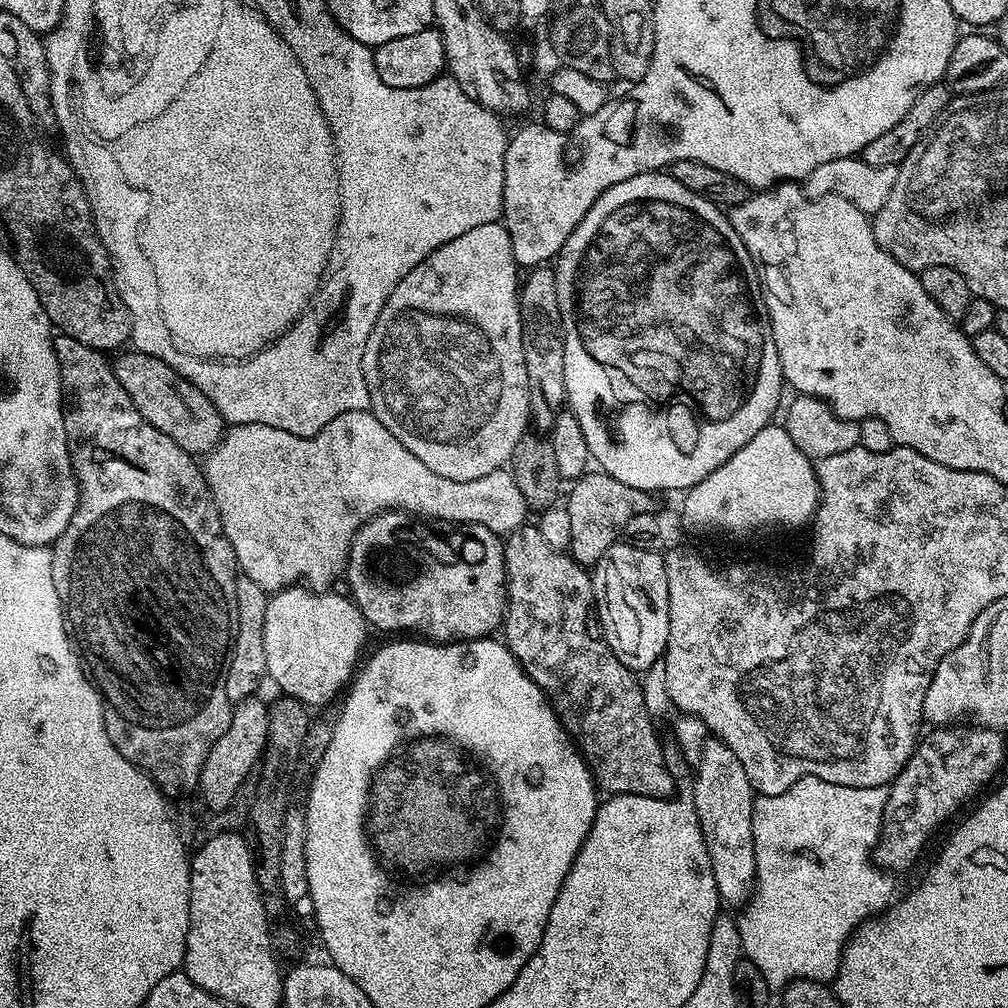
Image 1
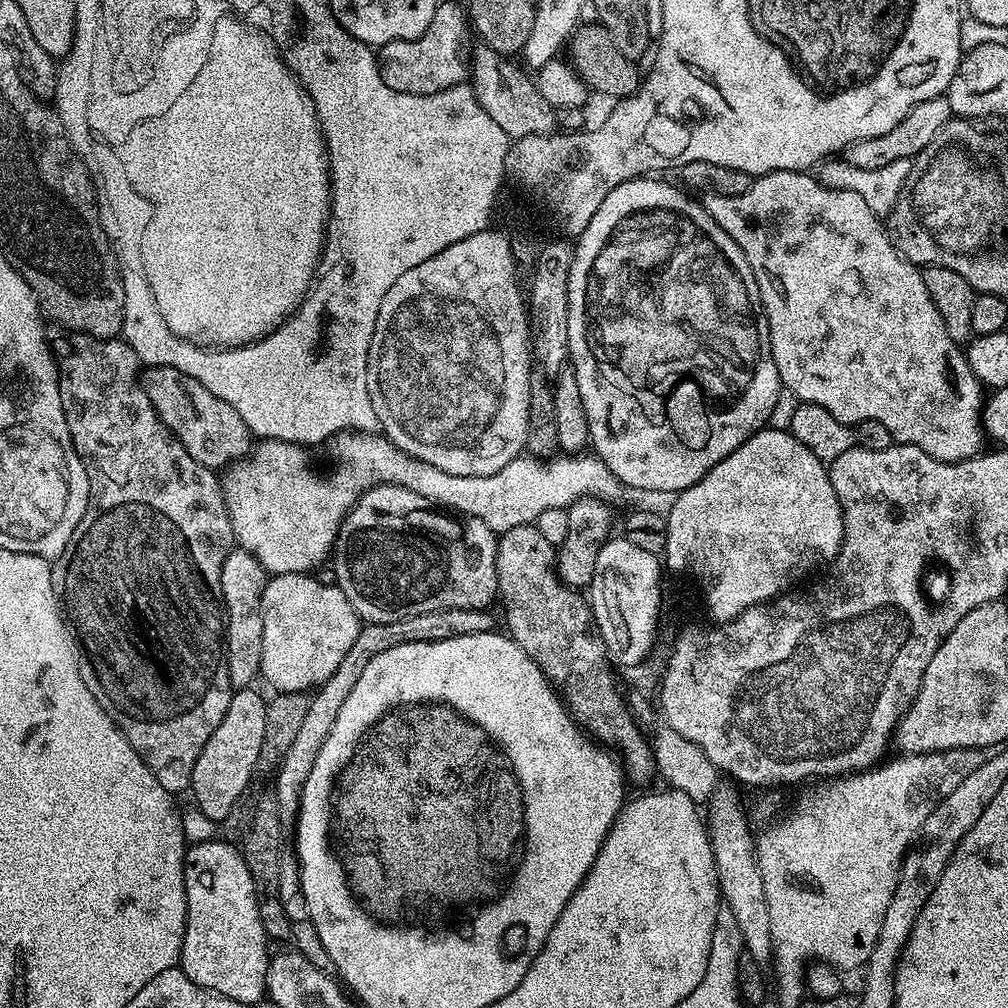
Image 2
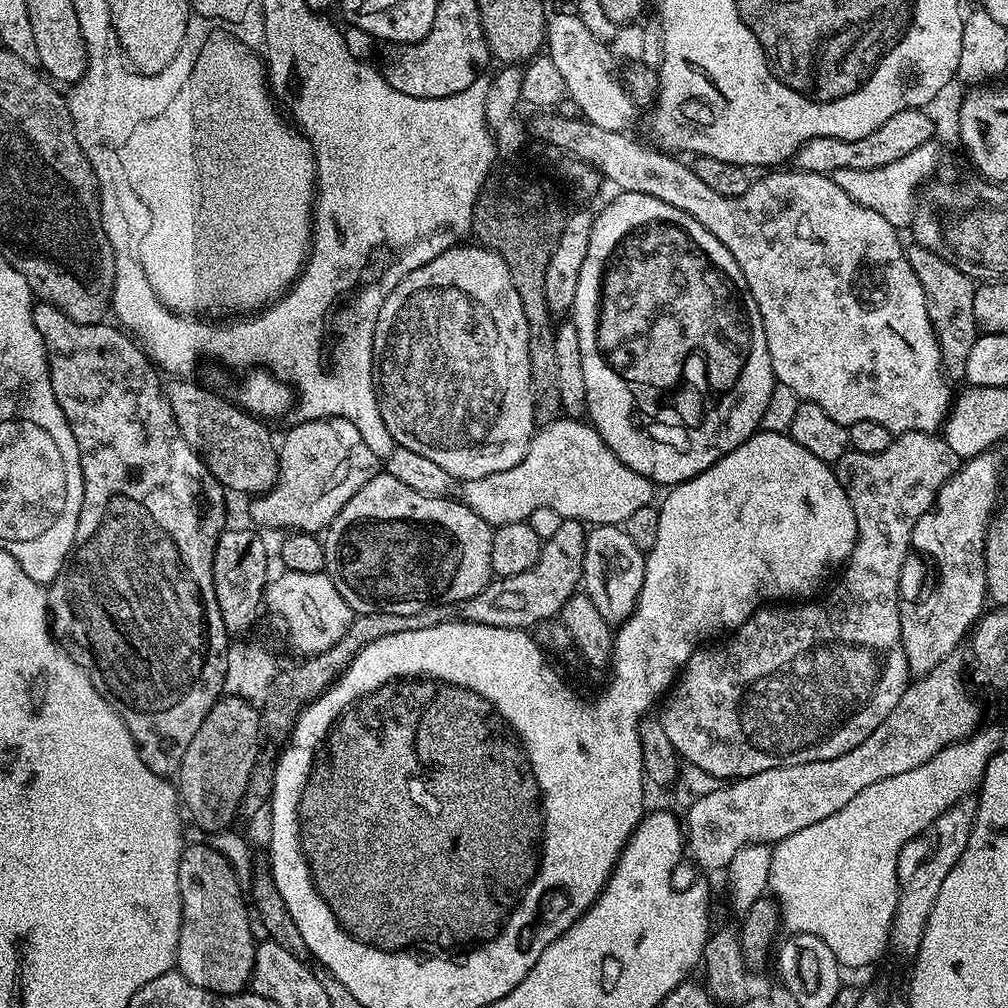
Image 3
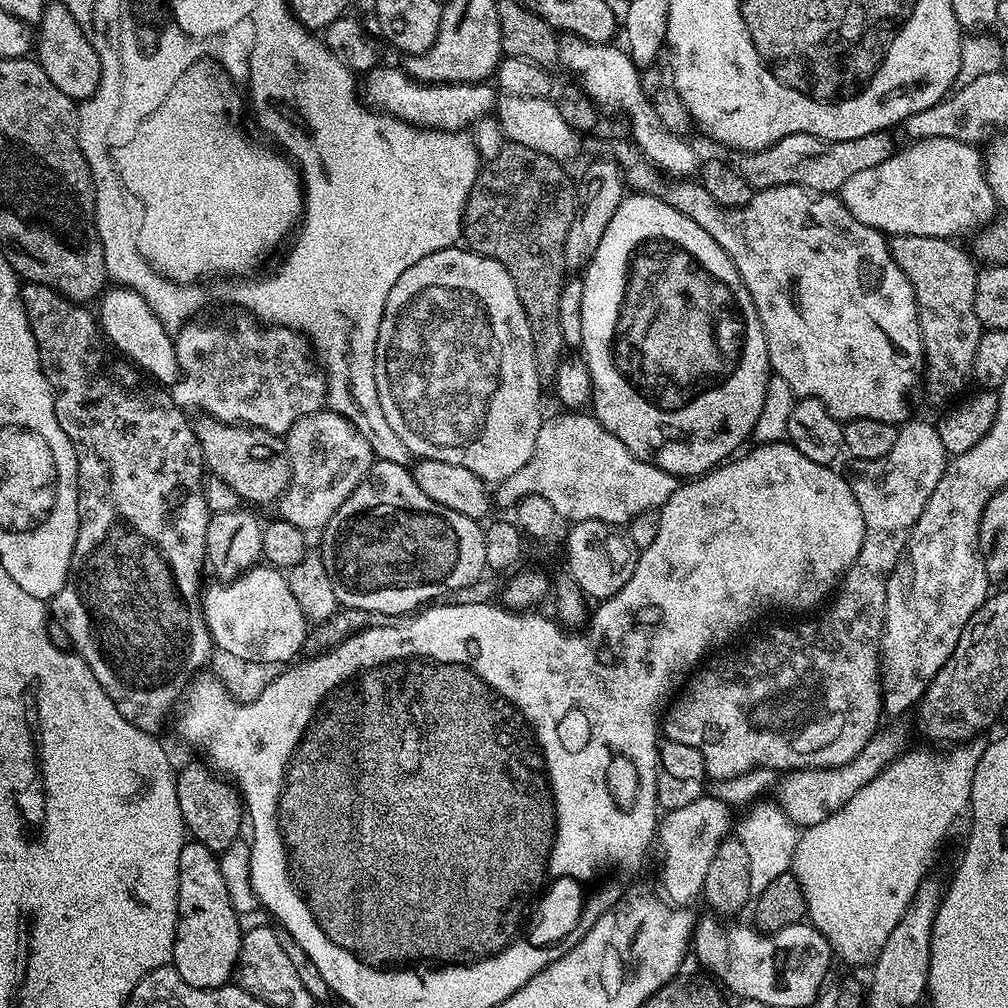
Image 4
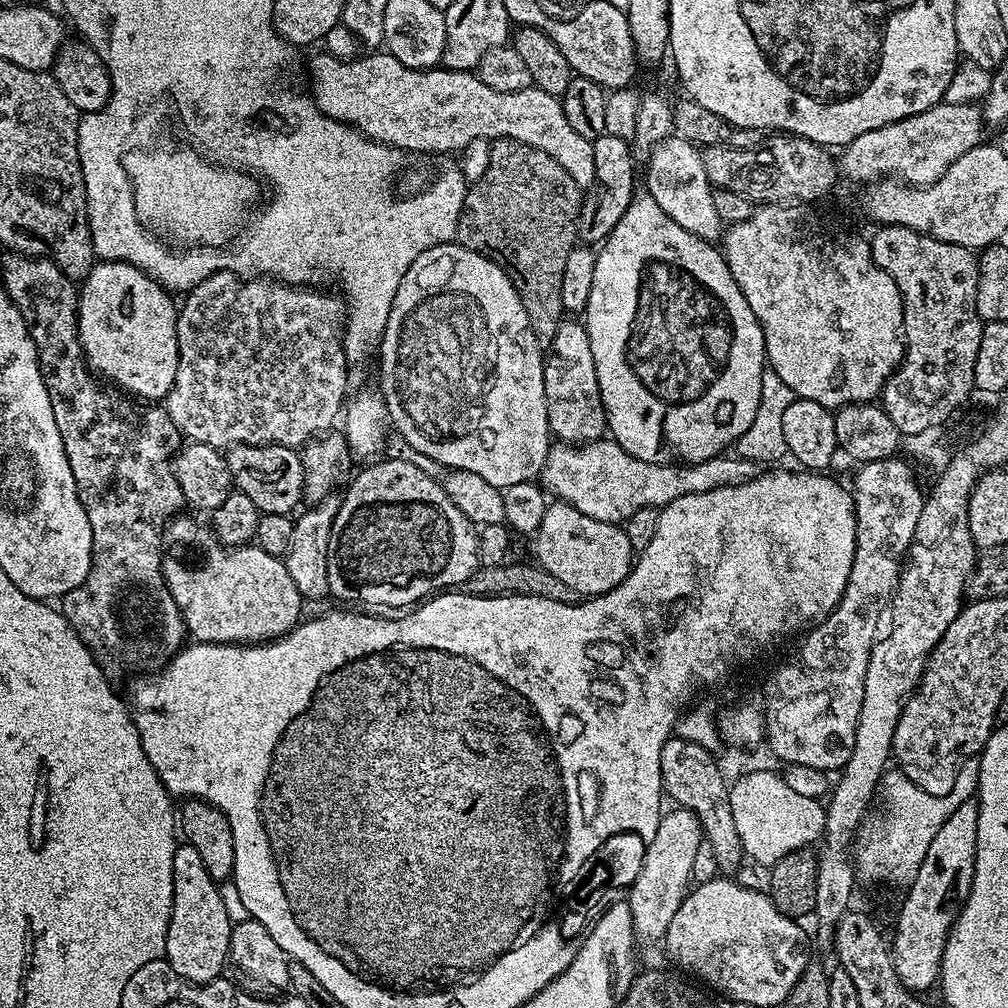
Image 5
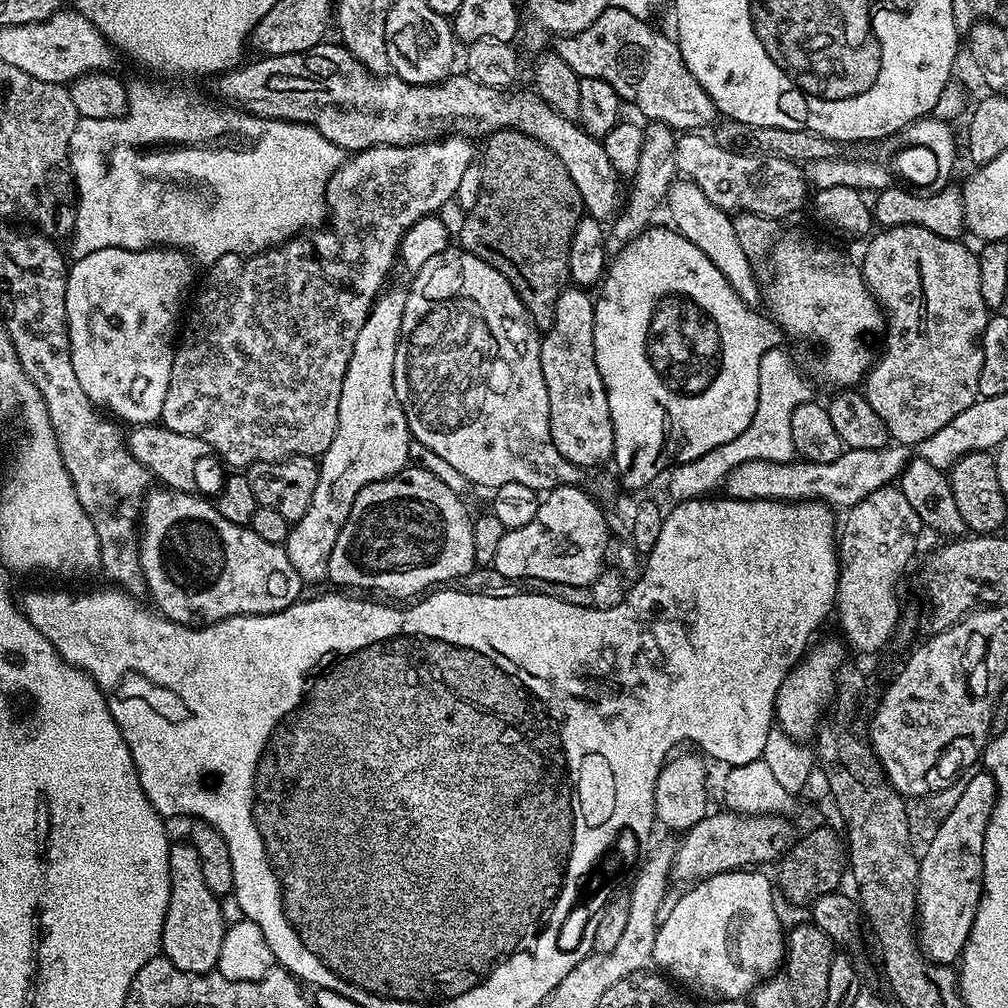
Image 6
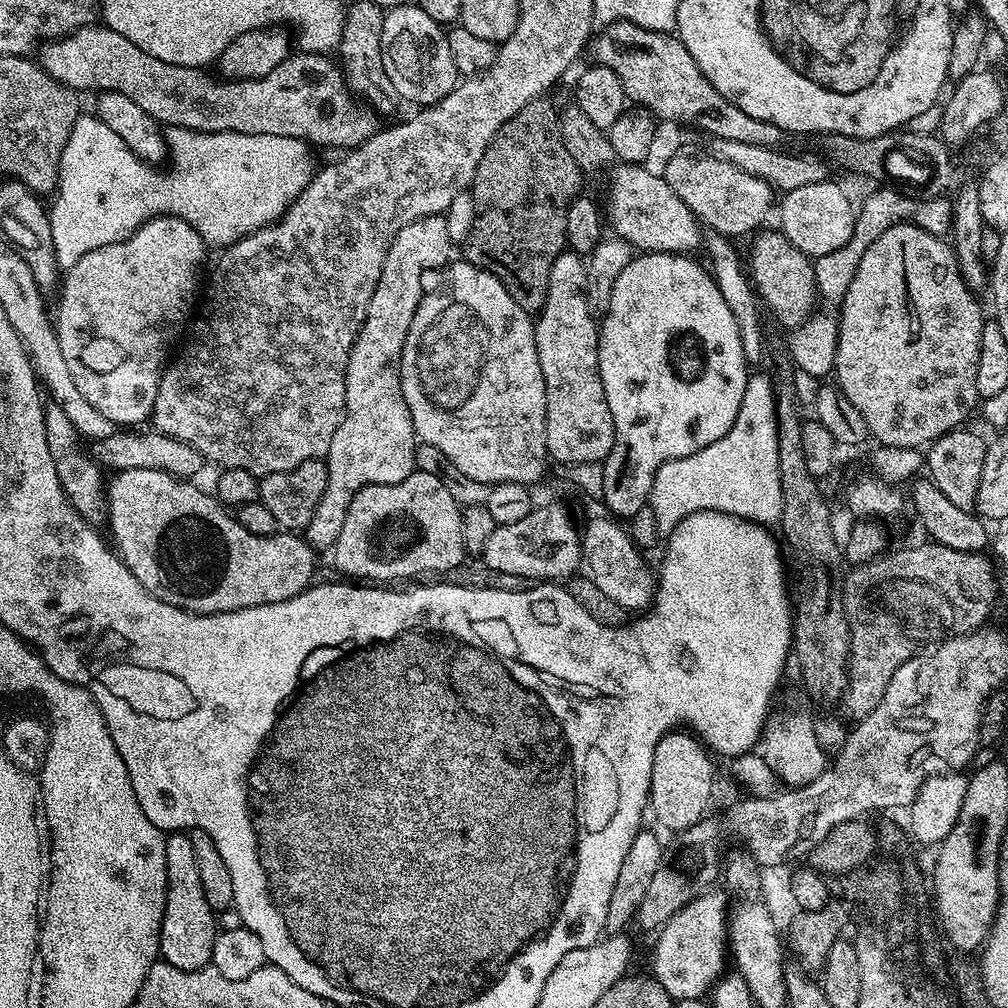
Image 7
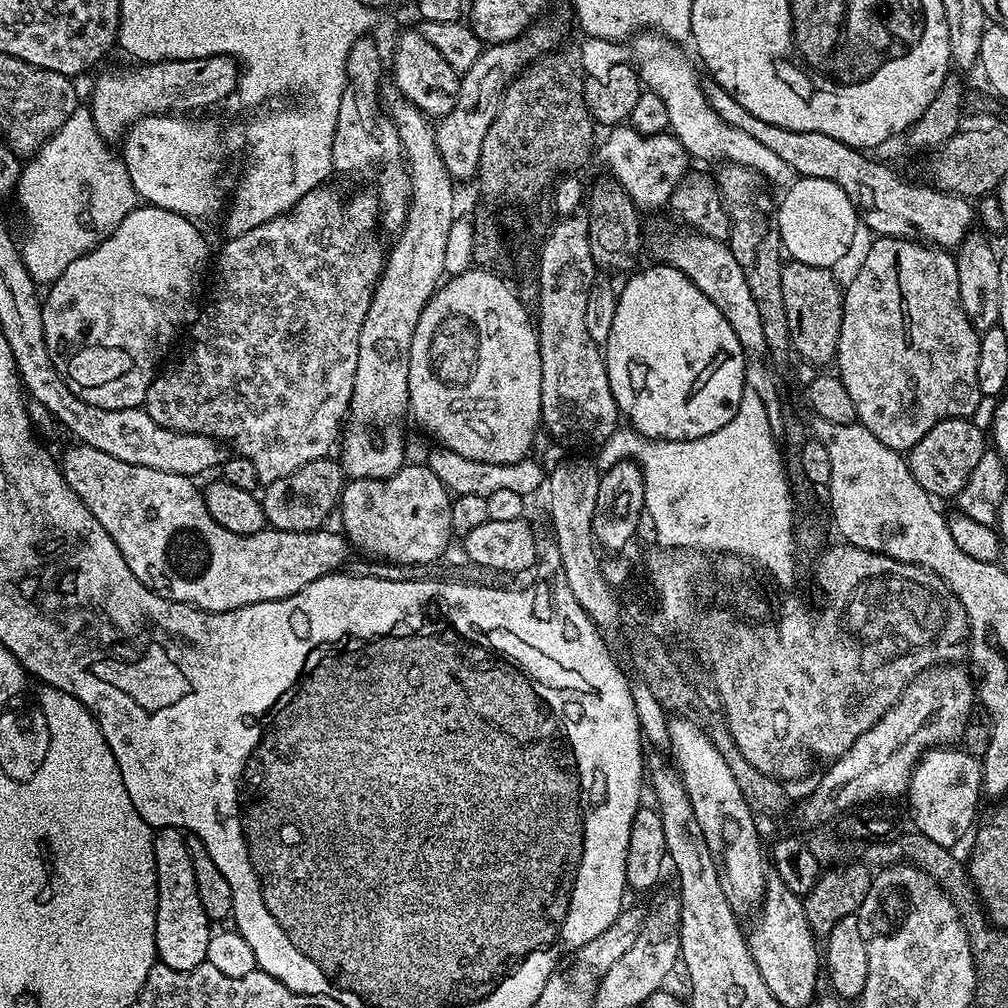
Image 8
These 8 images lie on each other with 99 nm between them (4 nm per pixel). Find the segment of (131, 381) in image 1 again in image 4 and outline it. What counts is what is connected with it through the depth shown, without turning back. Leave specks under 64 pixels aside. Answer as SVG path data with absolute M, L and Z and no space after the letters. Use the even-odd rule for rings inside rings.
M211 418L197 419L194 427L207 471L211 475L222 478L222 482L226 482L226 486L230 486L230 490L234 490L235 494L240 496L241 501L253 500L256 504L272 506L288 490L292 476L290 454L287 453L287 446L281 437L261 428L250 428L247 424L227 424Z

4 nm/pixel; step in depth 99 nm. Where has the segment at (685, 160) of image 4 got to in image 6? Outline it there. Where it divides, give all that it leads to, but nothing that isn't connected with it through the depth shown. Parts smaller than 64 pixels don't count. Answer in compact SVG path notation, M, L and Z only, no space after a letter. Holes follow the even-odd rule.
M677 178L669 185L666 212L667 208L672 215L671 227L681 232L690 242L694 242L694 246L698 246L698 250L702 250L702 254L706 254L706 258L710 258L710 262L714 262L714 266L722 270L726 282L734 286L734 294L738 294L742 302L759 305L762 300L762 284L756 281L756 272L752 269L755 268L753 261L746 258L738 237L734 235L732 216L714 206L714 202L710 202L710 198L706 198L706 194L698 190L693 180L683 178Z

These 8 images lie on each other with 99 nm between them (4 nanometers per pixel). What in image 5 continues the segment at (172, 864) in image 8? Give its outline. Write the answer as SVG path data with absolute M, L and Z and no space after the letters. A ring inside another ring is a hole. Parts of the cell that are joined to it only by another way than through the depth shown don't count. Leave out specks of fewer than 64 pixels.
M187 842L181 843L174 854L174 898L164 951L168 965L191 984L208 984L217 979L223 973L220 971L228 964L232 926L233 923L226 914L226 907L222 904L222 894L217 880L210 878L210 870L206 870L206 865L202 862L198 850L194 850L194 846L190 846Z

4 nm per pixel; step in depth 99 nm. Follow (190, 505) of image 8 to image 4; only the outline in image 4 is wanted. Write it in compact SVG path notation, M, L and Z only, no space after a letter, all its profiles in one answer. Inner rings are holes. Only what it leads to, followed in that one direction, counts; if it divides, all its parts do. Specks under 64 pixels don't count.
M257 566L236 580L212 582L203 589L202 603L206 626L217 649L248 662L281 666L291 665L297 659L296 650L305 649L310 621L281 569Z

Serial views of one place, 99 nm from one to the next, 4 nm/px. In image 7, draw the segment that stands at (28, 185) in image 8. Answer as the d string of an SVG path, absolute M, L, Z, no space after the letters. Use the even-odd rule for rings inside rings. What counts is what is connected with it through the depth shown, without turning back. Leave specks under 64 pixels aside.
M82 114L76 119L76 124L72 127L70 138L62 150L62 158L60 159L60 182L54 193L54 199L56 199L56 201L50 204L48 214L50 218L50 234L54 238L54 254L56 255L57 265L64 270L72 268L82 257L90 254L90 250L98 250L102 246L110 246L114 242L122 242L127 236L134 235L145 222L153 220L155 216L177 216L178 218L182 218L182 222L186 222L190 226L194 226L194 230L198 230L198 234L204 239L205 245L208 246L212 246L212 244L227 246L238 242L244 236L250 235L251 232L257 232L259 228L264 228L268 224L272 224L280 219L285 210L300 197L300 191L311 182L314 175L311 151L313 152L313 149L307 140L295 140L294 138L286 138L278 134L191 132L188 128L169 127L166 132L166 152L170 160L172 156L172 169L170 169L169 172L156 172L160 170L139 160L139 158L128 149L126 142L122 142L122 138L118 138L118 134L114 134L114 130L110 130L110 126L106 126L106 122L102 122L94 114Z

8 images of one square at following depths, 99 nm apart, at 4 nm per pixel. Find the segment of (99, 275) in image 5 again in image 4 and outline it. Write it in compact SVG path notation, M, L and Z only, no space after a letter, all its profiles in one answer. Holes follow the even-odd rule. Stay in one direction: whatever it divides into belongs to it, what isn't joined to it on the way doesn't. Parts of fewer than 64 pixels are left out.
M112 286L99 297L98 327L107 343L123 359L133 363L161 386L171 386L180 379L173 333L164 327L142 294L132 288Z

